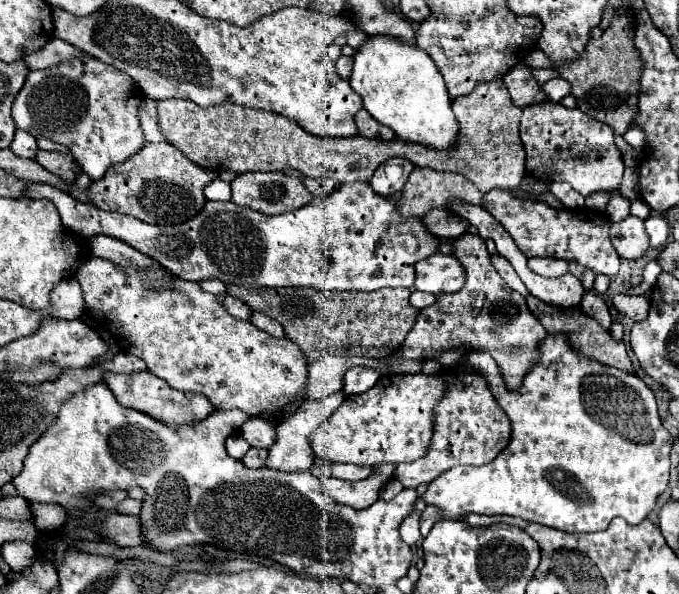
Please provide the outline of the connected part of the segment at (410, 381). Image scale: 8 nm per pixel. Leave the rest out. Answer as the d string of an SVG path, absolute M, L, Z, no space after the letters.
M384 375L370 391L348 395L312 433L310 445L316 457L336 463L372 467L382 461L416 461L430 447L430 409L434 409L438 393L442 393L442 381L434 375Z

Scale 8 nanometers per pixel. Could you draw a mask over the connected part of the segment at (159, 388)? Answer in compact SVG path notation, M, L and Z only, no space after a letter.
M150 371L142 373L128 373L128 375L116 375L116 373L106 373L104 375L106 385L114 393L120 405L138 409L142 413L150 413L150 417L158 417L158 421L166 421L168 425L182 425L182 423L192 423L208 417L208 413L214 411L210 401L200 395L200 393L190 393L190 391L176 391L172 389L164 379L156 377Z

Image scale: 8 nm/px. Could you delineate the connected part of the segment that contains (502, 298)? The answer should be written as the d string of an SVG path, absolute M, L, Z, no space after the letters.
M466 231L452 241L452 247L456 259L468 273L468 281L456 293L436 295L436 303L418 313L416 325L408 333L400 353L402 357L426 361L432 359L432 349L444 351L466 347L470 351L488 351L498 361L508 389L516 389L518 383L522 383L522 375L526 375L534 367L534 361L538 361L536 347L546 335L546 329L530 313L526 299L520 293L514 293L498 275L482 237Z

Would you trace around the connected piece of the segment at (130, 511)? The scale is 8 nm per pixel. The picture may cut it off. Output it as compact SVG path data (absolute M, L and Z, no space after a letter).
M126 497L126 499L116 507L118 513L126 513L126 515L138 515L140 509L142 509L142 501L136 501L136 499L130 499L130 497Z

